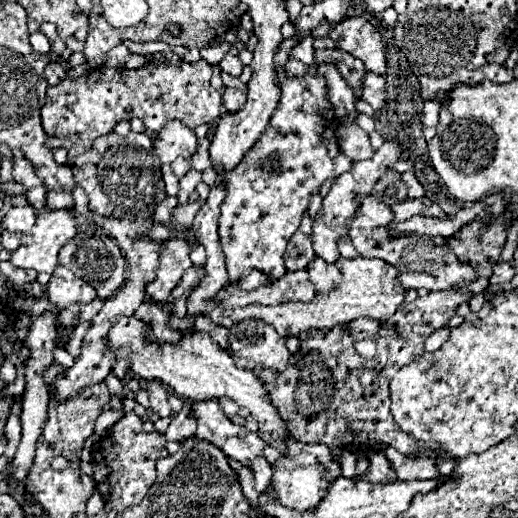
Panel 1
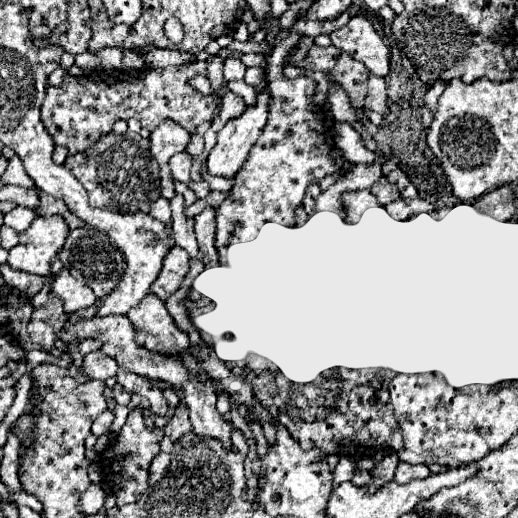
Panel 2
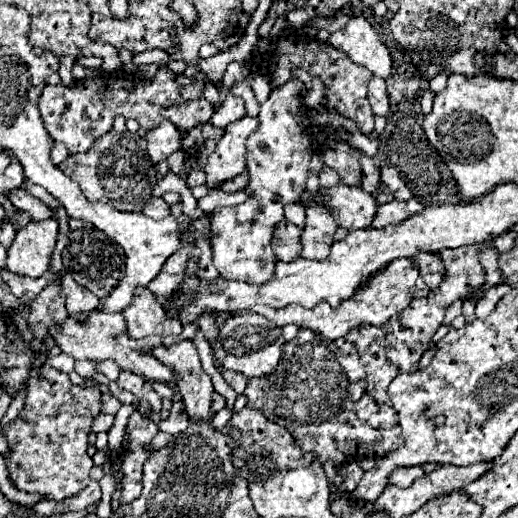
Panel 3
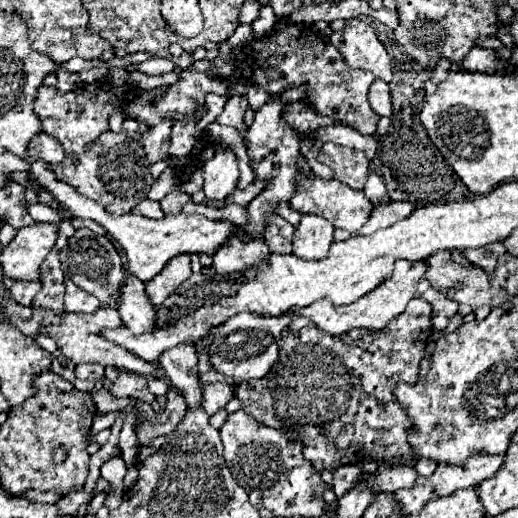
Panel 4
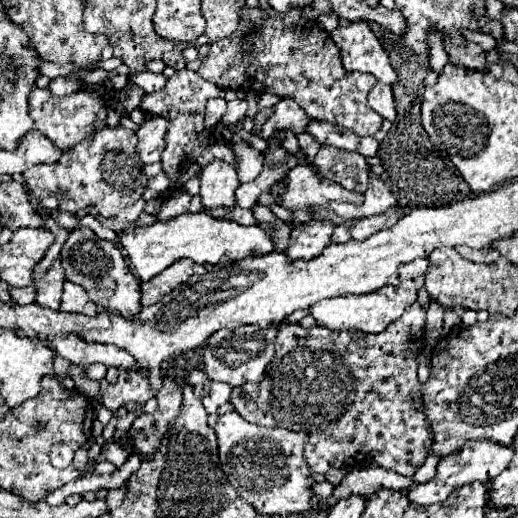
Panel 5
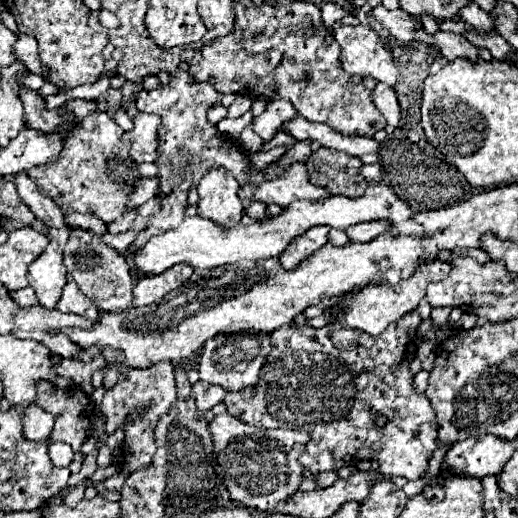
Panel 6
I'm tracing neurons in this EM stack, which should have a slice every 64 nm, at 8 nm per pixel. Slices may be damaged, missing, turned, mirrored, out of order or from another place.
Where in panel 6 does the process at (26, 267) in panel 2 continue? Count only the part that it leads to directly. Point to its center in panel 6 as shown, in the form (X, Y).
(9, 263)

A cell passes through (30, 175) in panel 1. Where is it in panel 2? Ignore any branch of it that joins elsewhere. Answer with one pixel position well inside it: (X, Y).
(15, 176)

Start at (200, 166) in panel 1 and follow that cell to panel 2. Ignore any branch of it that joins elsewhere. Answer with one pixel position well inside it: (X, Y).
(196, 146)

